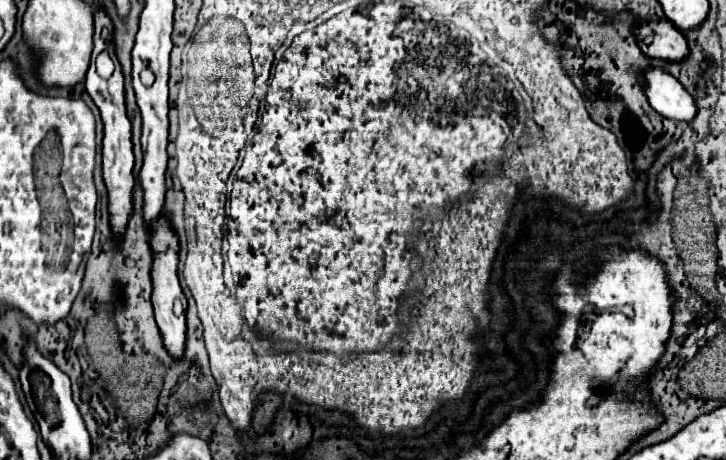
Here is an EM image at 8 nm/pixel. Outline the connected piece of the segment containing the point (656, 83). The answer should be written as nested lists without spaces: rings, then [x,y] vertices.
[[[649,68],[645,80],[639,82],[651,108],[665,118],[691,122],[697,114],[695,100],[687,90],[663,68]]]

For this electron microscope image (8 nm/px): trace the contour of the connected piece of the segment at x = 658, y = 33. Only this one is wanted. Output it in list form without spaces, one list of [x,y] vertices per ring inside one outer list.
[[[647,20],[635,30],[641,52],[649,58],[679,62],[689,54],[685,36],[669,20]]]

